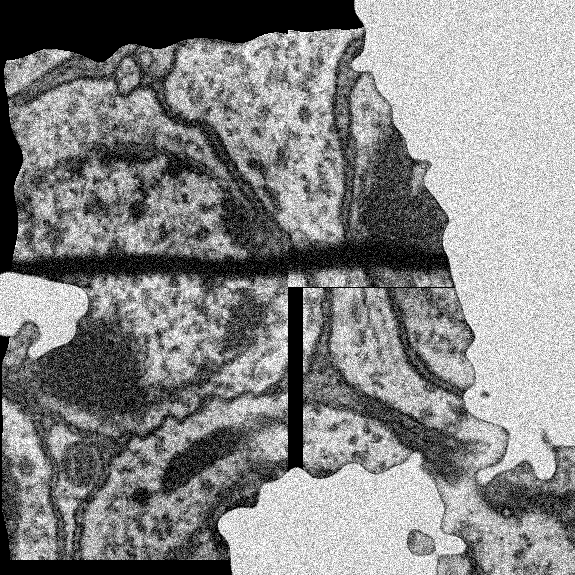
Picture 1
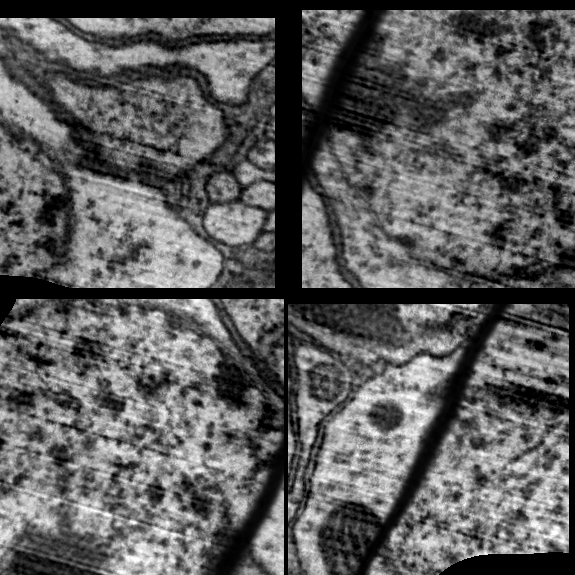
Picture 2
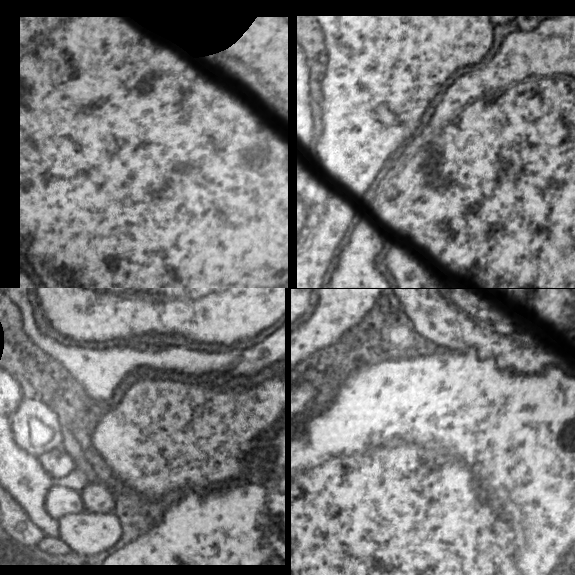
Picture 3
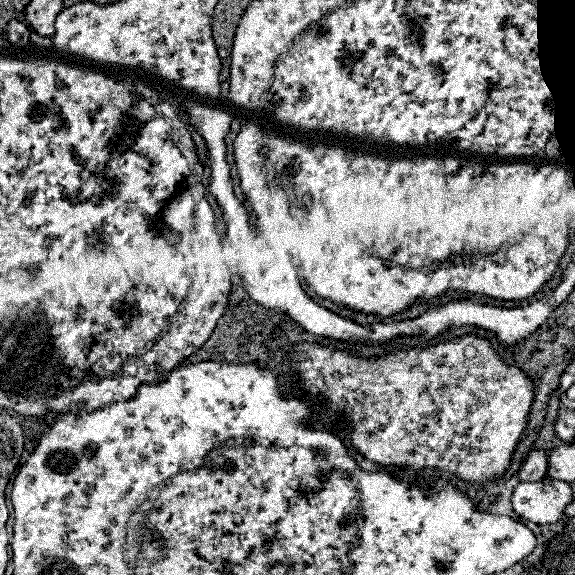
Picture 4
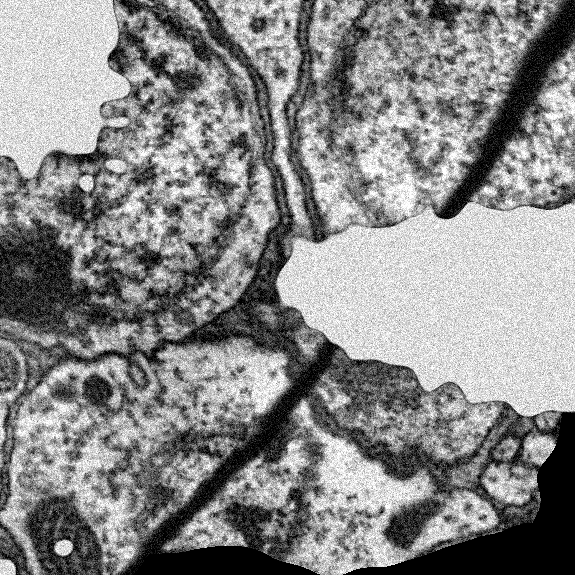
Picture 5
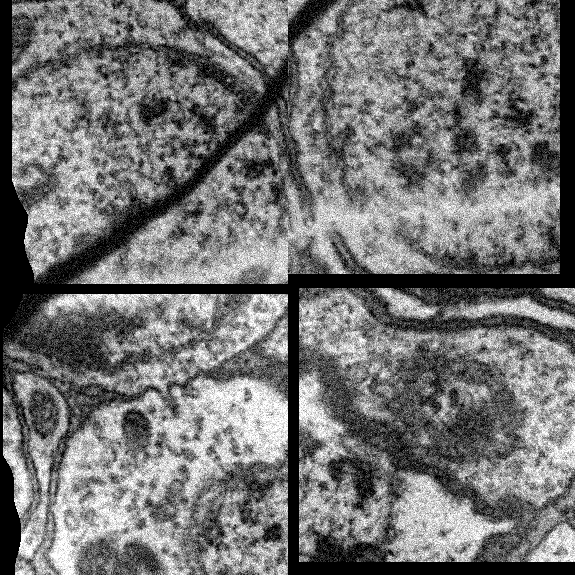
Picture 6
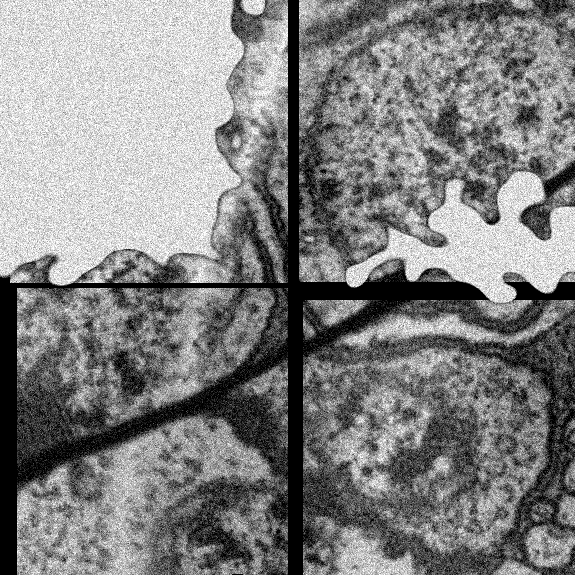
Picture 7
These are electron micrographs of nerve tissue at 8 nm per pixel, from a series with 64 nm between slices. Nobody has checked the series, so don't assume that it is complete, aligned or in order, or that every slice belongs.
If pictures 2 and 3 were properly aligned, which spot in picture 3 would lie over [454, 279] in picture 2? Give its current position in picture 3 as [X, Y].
[192, 306]

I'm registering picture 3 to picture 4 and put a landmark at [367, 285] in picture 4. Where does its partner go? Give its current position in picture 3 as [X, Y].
[245, 305]

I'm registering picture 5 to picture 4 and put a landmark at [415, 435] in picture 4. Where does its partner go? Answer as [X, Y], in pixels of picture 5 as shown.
[394, 402]

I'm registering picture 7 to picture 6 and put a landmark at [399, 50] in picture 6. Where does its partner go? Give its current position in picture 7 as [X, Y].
[382, 106]

